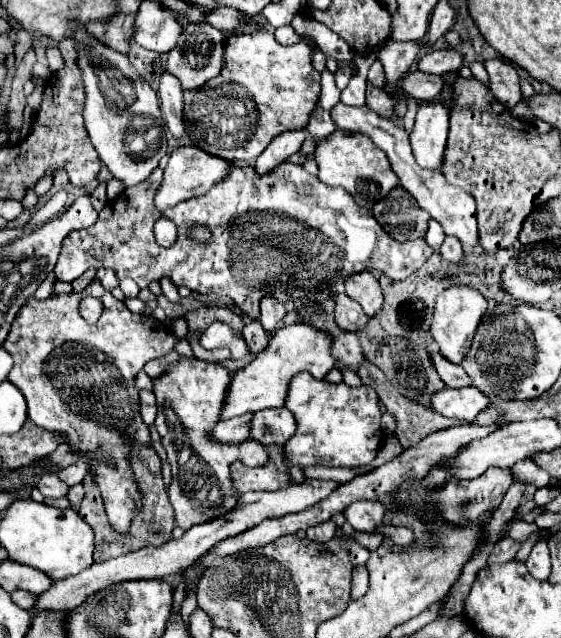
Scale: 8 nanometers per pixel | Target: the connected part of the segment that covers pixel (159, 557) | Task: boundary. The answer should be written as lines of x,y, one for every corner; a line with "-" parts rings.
305,479
305,483
301,485
289,485
285,489
277,489
277,491
253,491
253,493
245,493
241,495
241,503
237,503
237,507
225,515
219,515
217,519
209,521
209,523
201,523
197,527
191,527
183,533
181,539
171,539
159,547
143,547
139,551
115,557
115,559
107,559
101,563
93,563
89,569
55,581
53,587
49,587
49,591
41,593
33,613
37,611
59,611
59,609
75,609
79,607
91,593
97,593
101,589
107,589
109,585
115,583
123,583
123,581
137,581
137,579
163,579
167,575
173,575
177,571
183,571
185,567
189,567
199,555
203,555
205,551
209,551
217,541
223,541
227,537
239,535
243,531
247,531
249,527
259,525
263,519
279,519
281,515
291,515
297,511
303,511
307,507
313,507
315,503
319,503
321,499
325,499
329,495
329,491
333,491
333,487
337,487
335,481
323,481
323,479

